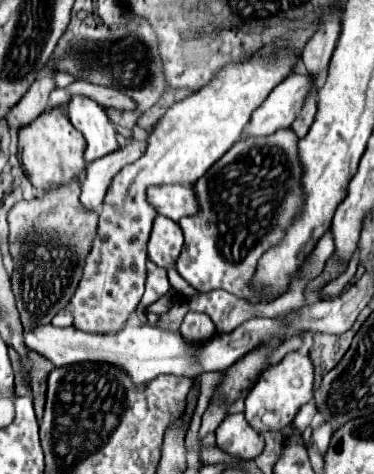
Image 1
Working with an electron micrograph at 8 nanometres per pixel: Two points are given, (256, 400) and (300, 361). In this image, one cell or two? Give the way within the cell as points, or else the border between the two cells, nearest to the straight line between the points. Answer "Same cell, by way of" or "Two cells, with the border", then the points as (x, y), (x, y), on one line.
Same cell, by way of (260, 392)

